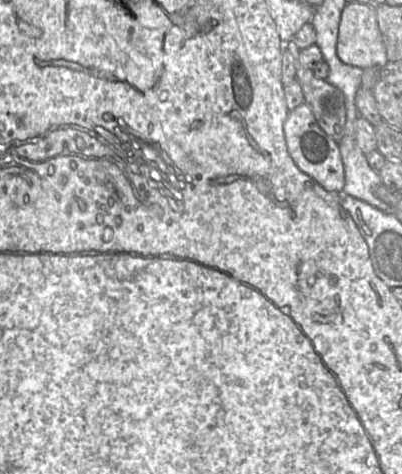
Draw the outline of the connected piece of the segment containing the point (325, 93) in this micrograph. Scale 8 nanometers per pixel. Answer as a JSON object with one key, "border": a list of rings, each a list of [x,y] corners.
{"border":[[[294,37],[288,43],[284,43],[284,49],[290,51],[293,56],[296,80],[302,88],[304,102],[310,106],[320,128],[333,140],[339,142],[346,123],[343,92],[326,80],[316,78],[312,70],[300,64],[300,49],[294,42]]]}

